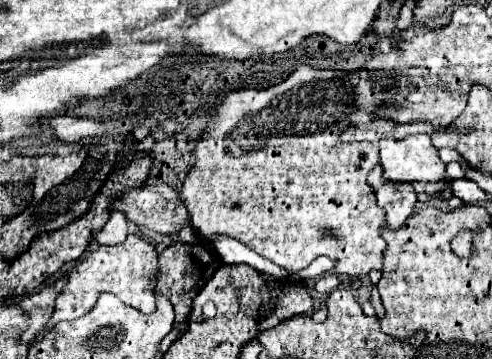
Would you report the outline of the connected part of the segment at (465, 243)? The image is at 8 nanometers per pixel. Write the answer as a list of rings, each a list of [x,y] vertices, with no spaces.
[[[460,233],[460,235],[456,235],[452,239],[452,251],[458,257],[472,257],[472,253],[474,253],[472,237],[474,237],[474,233]]]

